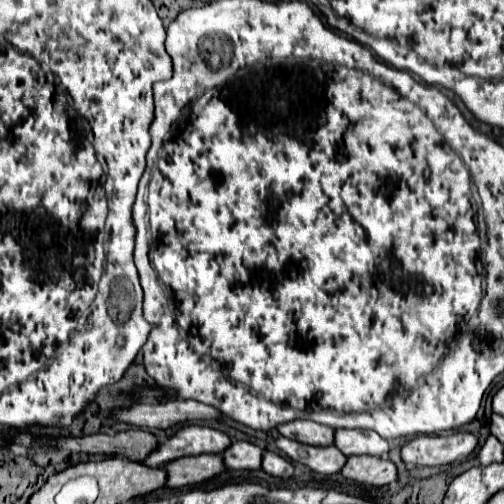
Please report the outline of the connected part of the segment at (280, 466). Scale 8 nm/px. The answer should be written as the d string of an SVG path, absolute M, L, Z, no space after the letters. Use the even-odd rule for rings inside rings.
M264 452L264 460L262 460L262 470L270 476L276 478L292 478L296 474L292 462L284 456L278 456L274 452Z

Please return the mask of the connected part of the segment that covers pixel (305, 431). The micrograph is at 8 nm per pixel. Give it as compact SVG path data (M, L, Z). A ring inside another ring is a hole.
M294 420L288 424L280 424L278 432L290 440L298 440L302 444L312 446L334 446L336 430L324 424L316 424L312 420Z

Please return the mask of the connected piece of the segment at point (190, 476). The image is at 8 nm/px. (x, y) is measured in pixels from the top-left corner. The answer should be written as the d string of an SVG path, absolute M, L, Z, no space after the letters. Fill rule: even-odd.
M220 454L186 456L186 458L166 464L166 470L168 470L168 486L170 488L202 484L202 482L212 480L214 476L220 476L222 472L226 472L224 458Z

